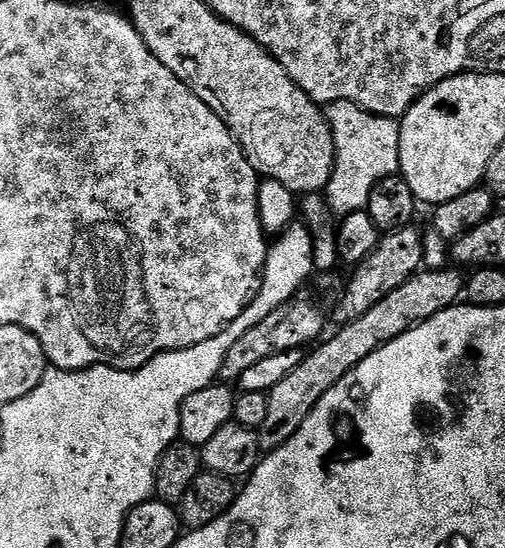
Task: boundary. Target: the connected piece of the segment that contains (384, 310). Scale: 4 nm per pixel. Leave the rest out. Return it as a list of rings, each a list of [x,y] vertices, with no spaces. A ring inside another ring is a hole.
[[[455,269],[416,271],[409,281],[397,285],[393,293],[377,301],[377,305],[373,305],[369,313],[357,317],[357,321],[342,324],[332,339],[324,338],[318,346],[311,349],[316,351],[308,350],[301,365],[297,365],[297,369],[293,369],[289,377],[277,381],[277,385],[273,385],[273,389],[267,392],[269,417],[265,417],[265,425],[258,432],[260,444],[264,448],[274,449],[289,442],[293,433],[301,429],[305,417],[309,417],[317,401],[321,401],[321,397],[325,397],[325,393],[329,393],[329,389],[333,389],[333,385],[337,385],[337,381],[341,381],[345,373],[361,365],[365,357],[369,357],[389,341],[401,337],[417,324],[429,321],[429,317],[437,317],[437,313],[456,306],[463,295],[465,279],[462,274],[458,275],[458,270],[451,270]]]

